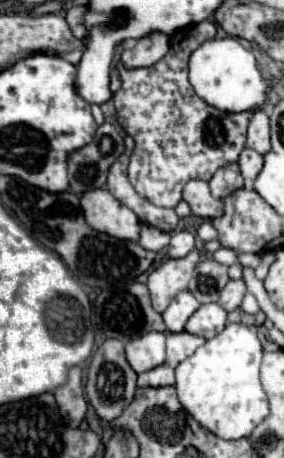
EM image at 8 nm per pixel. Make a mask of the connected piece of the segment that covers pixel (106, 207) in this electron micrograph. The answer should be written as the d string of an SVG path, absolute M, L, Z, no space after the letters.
M97 188L85 192L81 196L81 208L87 224L103 234L109 234L119 240L137 240L141 222L131 212L131 208L123 206L107 188Z

